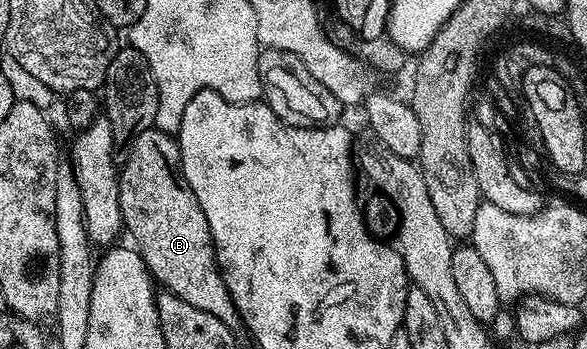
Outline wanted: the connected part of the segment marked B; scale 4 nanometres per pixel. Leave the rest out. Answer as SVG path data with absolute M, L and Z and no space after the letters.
M152 127L145 130L141 134L137 134L136 138L129 145L125 159L122 161L119 168L119 197L121 198L121 214L123 215L123 227L126 235L131 235L135 241L133 241L133 247L136 252L139 253L140 261L145 265L148 272L156 281L159 280L163 283L162 287L173 293L177 298L181 298L185 302L189 302L189 306L197 306L197 310L205 310L205 314L213 314L213 318L217 318L221 322L225 322L225 326L229 329L235 330L240 327L241 321L239 319L239 311L235 309L235 303L233 302L229 290L225 286L223 281L223 273L219 271L219 265L215 262L215 243L211 237L211 231L209 230L209 222L205 218L205 214L201 210L201 206L197 202L197 198L193 194L193 190L188 186L186 180L183 179L183 168L179 165L179 142L178 139L170 132L162 132L160 128Z

